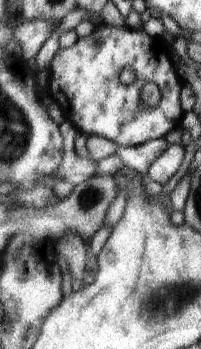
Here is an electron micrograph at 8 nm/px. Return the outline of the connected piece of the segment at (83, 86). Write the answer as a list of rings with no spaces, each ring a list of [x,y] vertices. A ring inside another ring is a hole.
[[[97,24],[92,34],[78,38],[66,49],[58,50],[48,70],[49,78],[45,95],[59,104],[65,118],[86,137],[100,136],[125,147],[135,147],[150,140],[165,138],[168,132],[182,127],[184,114],[180,108],[180,92],[184,82],[166,46],[167,42],[160,35],[154,38],[145,34],[143,30],[131,30],[127,26],[116,28],[116,26]],[[126,66],[135,73],[135,81],[128,86],[120,82],[120,74]],[[146,82],[156,84],[162,92],[156,108],[146,108],[142,104],[142,86],[146,85]]]

